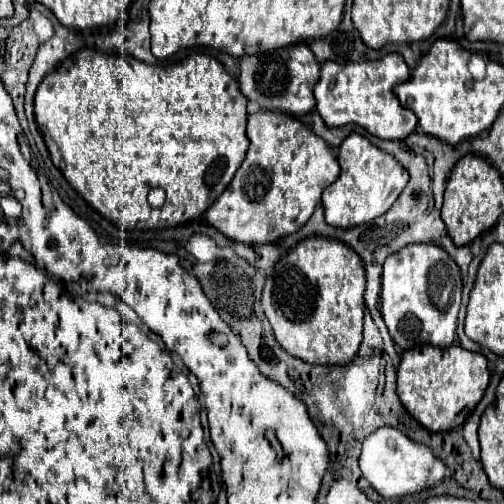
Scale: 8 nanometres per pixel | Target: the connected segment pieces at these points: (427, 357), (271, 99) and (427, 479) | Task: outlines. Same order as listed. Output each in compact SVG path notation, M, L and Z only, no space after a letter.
M423 344L403 352L397 370L397 394L407 412L429 432L449 432L459 428L475 410L489 384L487 358L469 352L459 344L441 348Z
M307 44L273 50L267 54L255 54L239 60L239 86L245 98L257 102L265 110L277 110L291 116L303 116L315 108L313 88L319 80L319 62L311 54Z
M379 428L375 434L365 438L363 452L359 458L359 468L367 482L383 496L383 498L401 498L419 494L447 478L445 464L433 456L429 446L417 444L409 440L395 428Z

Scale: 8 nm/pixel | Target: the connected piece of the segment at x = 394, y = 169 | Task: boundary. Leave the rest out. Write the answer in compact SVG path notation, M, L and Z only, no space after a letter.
M351 134L343 140L339 148L339 164L339 178L323 192L325 222L335 228L353 228L383 216L383 212L387 212L399 198L409 180L407 170L391 154L381 152L365 136L359 134Z

